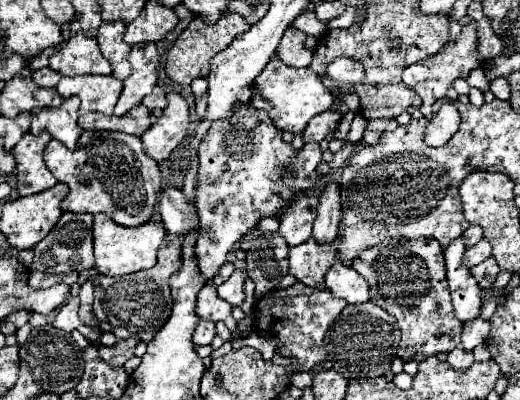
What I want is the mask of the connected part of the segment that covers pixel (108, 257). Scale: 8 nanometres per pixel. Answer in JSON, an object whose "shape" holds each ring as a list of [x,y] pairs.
{"shape":[[[94,214],[92,236],[94,236],[94,256],[96,256],[94,270],[106,276],[126,276],[138,270],[152,268],[156,264],[156,250],[164,240],[166,230],[158,222],[148,222],[138,228],[124,228],[116,226],[106,214]]]}

